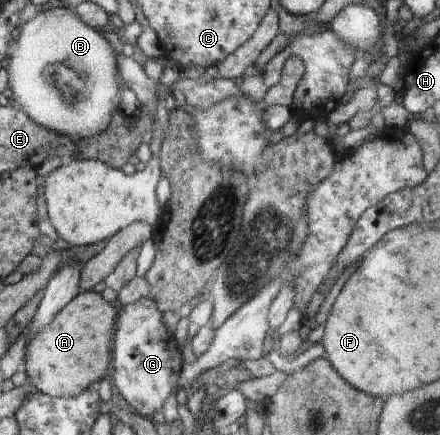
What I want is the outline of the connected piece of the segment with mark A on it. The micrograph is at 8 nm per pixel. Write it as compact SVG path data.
M84 291L58 313L26 346L23 368L39 394L51 397L75 397L89 389L107 372L111 360L111 330L115 308L97 292Z

